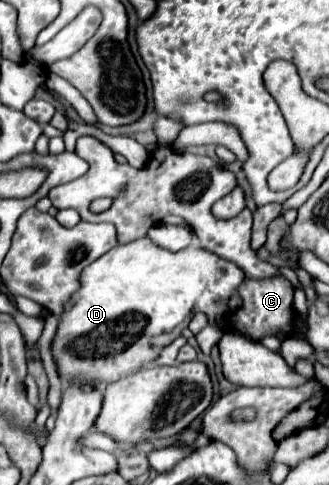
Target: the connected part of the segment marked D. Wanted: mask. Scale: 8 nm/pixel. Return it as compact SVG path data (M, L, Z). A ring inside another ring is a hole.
M143 238L111 248L81 272L79 290L71 296L63 312L57 316L59 324L55 338L51 342L51 352L61 382L85 390L99 388L103 392L107 384L117 382L119 378L131 372L137 372L149 362L153 364L161 354L161 350L165 348L165 342L171 344L189 324L195 312L205 312L209 324L223 326L229 316L227 302L243 280L245 272L237 264L195 246L187 246L179 252L169 252L153 244L149 238Z

